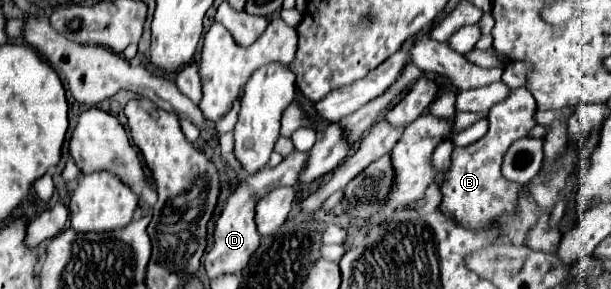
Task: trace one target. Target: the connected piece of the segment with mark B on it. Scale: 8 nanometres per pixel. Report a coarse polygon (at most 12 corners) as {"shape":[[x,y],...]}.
{"shape":[[512,89],[488,133],[454,149],[440,209],[464,227],[514,211],[520,185],[500,163],[534,127],[536,101]]}

